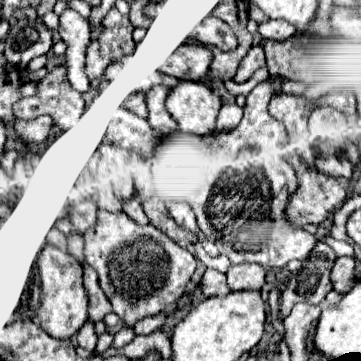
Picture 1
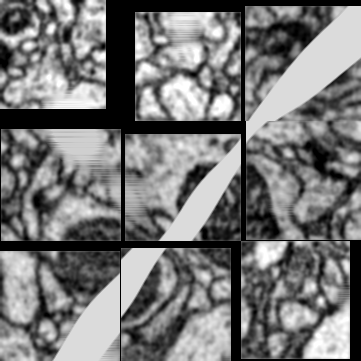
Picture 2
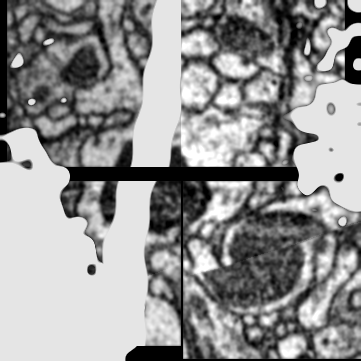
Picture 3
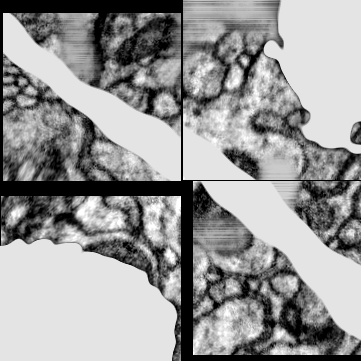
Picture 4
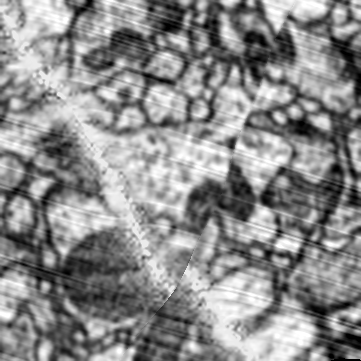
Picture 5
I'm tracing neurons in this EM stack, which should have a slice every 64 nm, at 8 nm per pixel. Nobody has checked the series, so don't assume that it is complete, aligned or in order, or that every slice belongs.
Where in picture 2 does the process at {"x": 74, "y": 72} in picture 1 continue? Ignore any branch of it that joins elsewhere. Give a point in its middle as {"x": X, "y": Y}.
{"x": 65, "y": 6}

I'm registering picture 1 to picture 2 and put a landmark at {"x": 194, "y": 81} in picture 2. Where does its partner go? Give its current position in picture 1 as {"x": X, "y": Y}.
{"x": 203, "y": 91}

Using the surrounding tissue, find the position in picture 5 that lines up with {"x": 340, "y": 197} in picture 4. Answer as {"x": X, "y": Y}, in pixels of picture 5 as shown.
{"x": 323, "y": 191}

